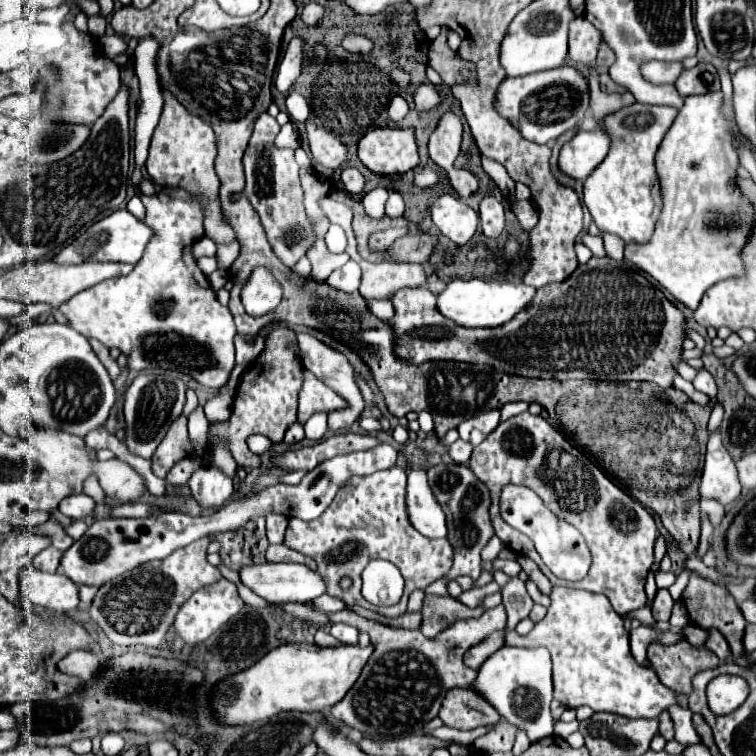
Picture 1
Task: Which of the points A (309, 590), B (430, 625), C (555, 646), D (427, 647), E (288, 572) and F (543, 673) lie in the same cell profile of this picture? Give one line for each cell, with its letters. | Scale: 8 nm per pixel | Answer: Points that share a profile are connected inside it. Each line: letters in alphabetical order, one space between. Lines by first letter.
A E
B
C
D
F

